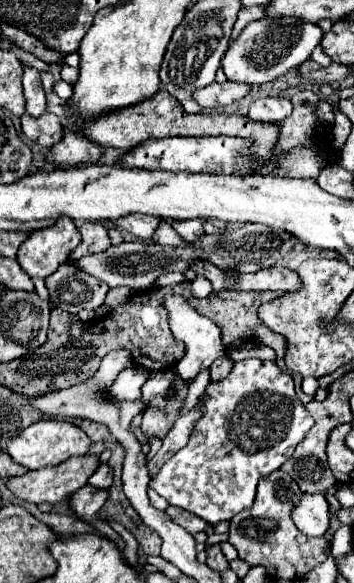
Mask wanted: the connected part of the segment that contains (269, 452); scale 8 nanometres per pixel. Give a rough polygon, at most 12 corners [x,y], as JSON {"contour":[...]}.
{"contour":[[235,362],[149,486],[215,526],[311,430],[293,378]]}

